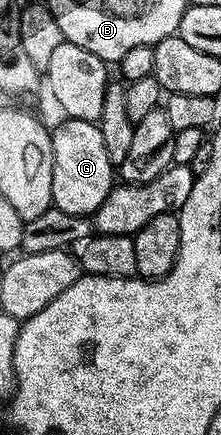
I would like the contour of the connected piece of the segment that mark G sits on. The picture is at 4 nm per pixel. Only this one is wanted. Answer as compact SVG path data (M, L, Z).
M63 119L59 126L54 126L51 142L53 143L53 195L52 206L69 215L93 215L105 203L116 180L117 173L105 151L105 139L94 121L72 121Z

